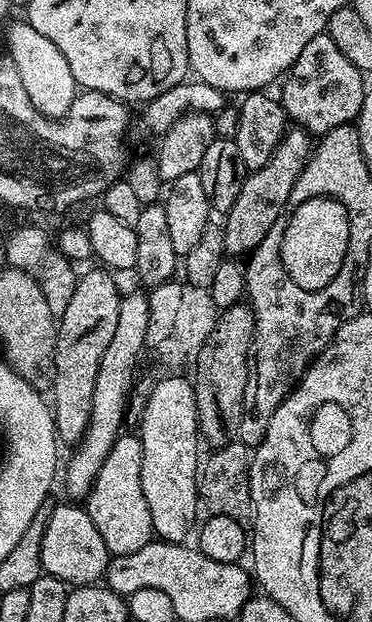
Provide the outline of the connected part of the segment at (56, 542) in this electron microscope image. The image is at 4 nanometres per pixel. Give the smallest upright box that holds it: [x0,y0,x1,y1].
[42,502,110,586]

